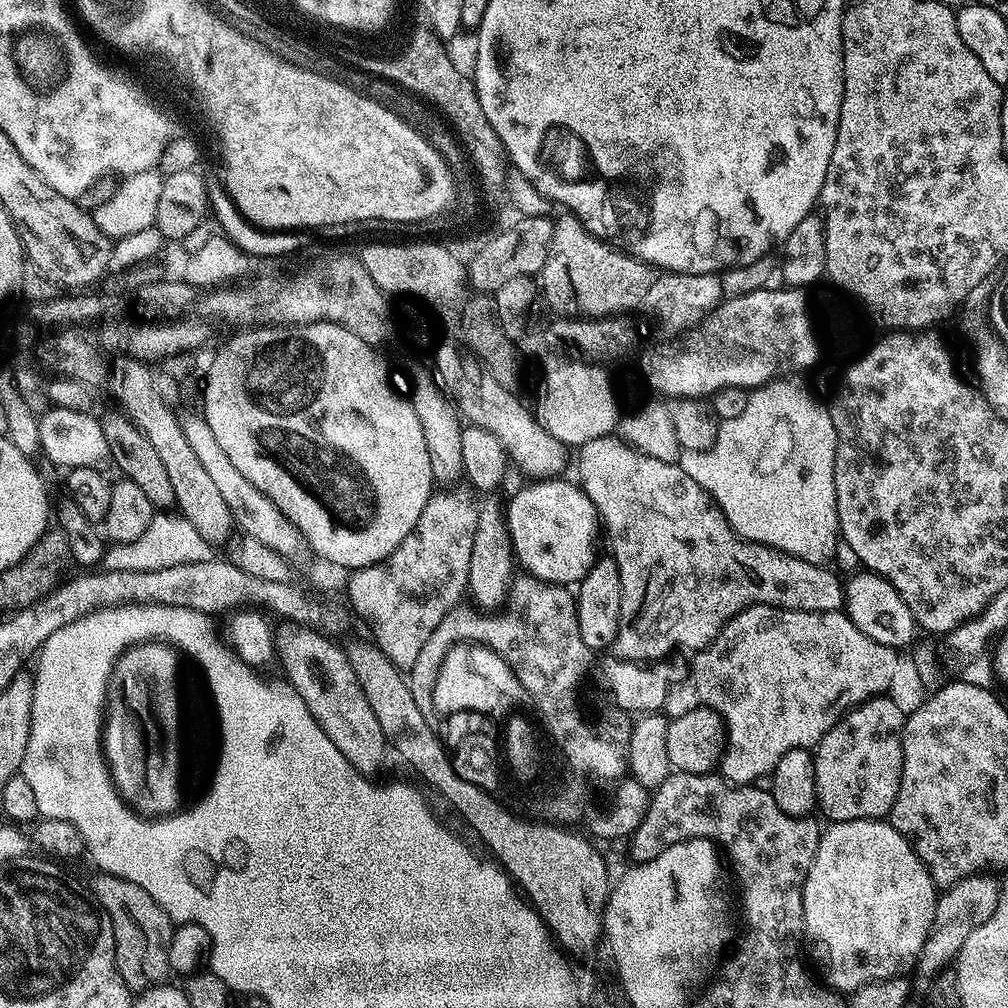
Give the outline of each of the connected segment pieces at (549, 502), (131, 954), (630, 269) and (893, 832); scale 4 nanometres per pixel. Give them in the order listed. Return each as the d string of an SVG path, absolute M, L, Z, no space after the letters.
M553 478L529 483L529 488L524 488L509 504L506 504L508 529L512 539L512 551L525 573L544 580L547 584L562 584L565 586L579 585L580 579L586 575L597 562L596 531L601 531L600 517L596 514L594 502L579 483L572 484L568 478Z
M100 872L92 880L90 891L96 897L96 903L106 910L112 919L114 942L116 943L116 969L122 974L124 983L139 994L146 988L159 985L170 976L168 955L170 954L170 938L174 931L172 920L134 882L126 882L126 878L118 878L109 872Z
M564 210L560 217L552 220L553 234L549 243L548 257L544 268L538 273L538 288L542 300L568 318L599 318L601 316L619 316L631 313L631 308L639 309L654 279L654 269L650 264L643 264L635 256L611 245L607 240L591 236L584 228L584 223L571 212Z
M842 820L832 822L821 831L818 850L814 854L814 862L810 866L810 874L804 883L804 931L809 937L820 943L824 951L824 964L828 967L827 983L835 991L841 994L851 994L864 984L870 984L873 980L888 980L892 976L902 976L911 973L916 966L923 943L930 934L931 923L934 921L936 897L938 886L928 873L928 867L918 858L910 843L900 831L890 822L879 820Z

